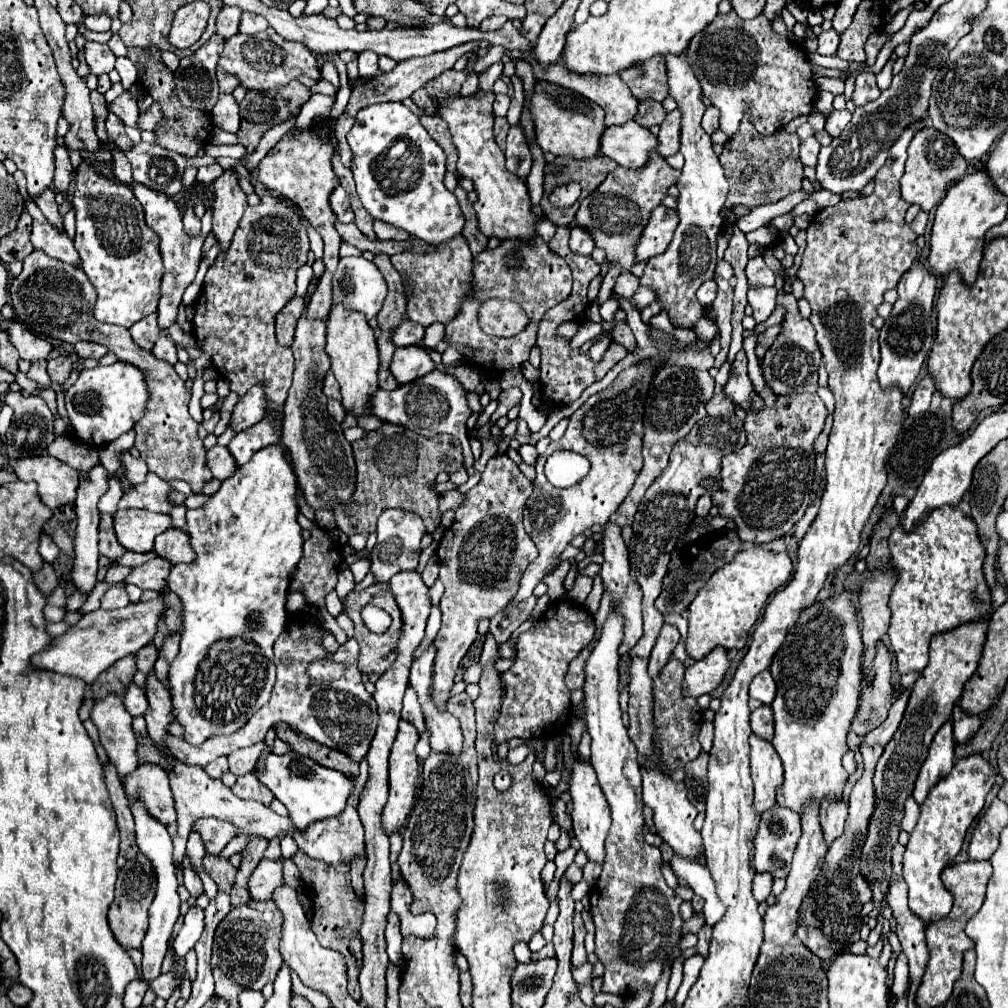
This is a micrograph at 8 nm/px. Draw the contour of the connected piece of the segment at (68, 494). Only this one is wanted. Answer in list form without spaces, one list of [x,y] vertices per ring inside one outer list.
[[[35,455],[15,461],[9,459],[9,467],[17,479],[37,483],[37,495],[45,505],[49,505],[49,509],[57,509],[75,501],[79,475],[63,461],[51,455]]]

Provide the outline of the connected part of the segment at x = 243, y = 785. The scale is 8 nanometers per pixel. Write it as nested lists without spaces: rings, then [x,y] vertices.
[[[253,773],[249,775],[243,775],[235,781],[235,785],[231,787],[231,791],[239,797],[239,799],[253,799],[253,801],[259,801],[263,805],[269,805],[273,801],[273,793],[261,785]]]

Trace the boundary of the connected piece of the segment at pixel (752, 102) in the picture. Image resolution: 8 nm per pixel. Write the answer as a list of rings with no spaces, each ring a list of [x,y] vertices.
[[[733,11],[717,15],[715,21],[707,25],[707,29],[699,31],[691,39],[691,45],[687,47],[687,59],[701,83],[703,95],[721,111],[719,123],[729,137],[737,133],[747,109],[751,109],[751,123],[761,135],[773,135],[775,131],[783,129],[791,119],[799,115],[809,115],[813,111],[813,99],[817,95],[817,89],[803,45],[789,41],[781,33],[775,33],[771,23],[763,15],[751,21],[741,21]]]

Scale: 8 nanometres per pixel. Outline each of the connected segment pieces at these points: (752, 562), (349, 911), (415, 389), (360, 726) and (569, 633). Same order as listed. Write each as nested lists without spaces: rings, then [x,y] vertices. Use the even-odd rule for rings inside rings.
[[[747,547],[733,561],[717,569],[707,585],[689,605],[687,655],[695,661],[703,659],[711,649],[743,649],[751,627],[761,615],[769,595],[779,589],[791,575],[791,559],[787,553],[773,553],[763,547]]]
[[[303,851],[293,855],[293,863],[297,865],[301,879],[305,883],[305,891],[313,901],[313,923],[311,929],[317,935],[319,943],[327,949],[339,951],[347,961],[347,979],[349,979],[349,995],[355,1001],[361,1001],[357,975],[361,971],[363,953],[361,953],[361,937],[359,925],[363,919],[363,901],[355,895],[349,881],[349,865],[323,865],[323,861],[315,861],[307,857]]]
[[[431,371],[429,375],[415,379],[409,385],[401,385],[395,391],[379,389],[375,393],[375,397],[371,397],[369,409],[381,421],[389,421],[393,425],[407,427],[425,437],[433,437],[437,433],[449,433],[449,435],[457,437],[463,451],[463,465],[459,471],[450,474],[449,479],[457,486],[464,484],[469,479],[467,470],[469,467],[473,467],[473,455],[471,455],[471,447],[469,447],[469,431],[467,431],[465,421],[469,419],[471,409],[467,407],[465,389],[459,385],[459,381],[455,377],[445,375],[441,371]]]
[[[295,615],[293,619],[287,621],[287,629],[279,635],[275,641],[275,665],[277,665],[277,683],[271,693],[271,701],[259,709],[247,725],[243,725],[239,731],[231,735],[217,735],[205,741],[201,747],[193,747],[185,743],[179,737],[165,737],[163,745],[173,753],[175,759],[179,759],[185,765],[199,765],[205,767],[211,761],[215,761],[221,755],[229,755],[235,749],[255,745],[265,739],[267,731],[279,723],[285,721],[289,727],[299,731],[305,739],[313,739],[321,745],[327,745],[331,749],[339,749],[341,753],[347,753],[351,761],[361,763],[369,751],[371,739],[377,729],[377,705],[371,693],[363,687],[361,681],[361,671],[357,669],[357,657],[359,657],[359,645],[355,639],[349,639],[345,645],[339,647],[335,655],[329,655],[327,651],[317,641],[325,633],[325,629],[315,627],[307,621],[303,621],[301,615]],[[322,658],[330,658],[337,663],[347,663],[347,669],[339,681],[333,681],[333,685],[323,685],[317,683],[315,679],[307,677],[307,665],[311,661]]]
[[[561,597],[549,605],[545,615],[533,629],[517,637],[517,657],[509,671],[501,675],[503,697],[501,713],[495,723],[495,741],[503,743],[513,737],[521,739],[551,739],[571,717],[569,689],[565,675],[569,663],[585,649],[595,635],[593,615],[569,597]]]

